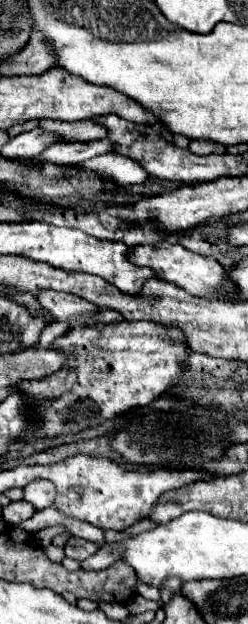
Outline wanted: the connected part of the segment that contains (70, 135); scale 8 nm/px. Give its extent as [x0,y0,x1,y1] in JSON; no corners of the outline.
[41,120,107,142]

